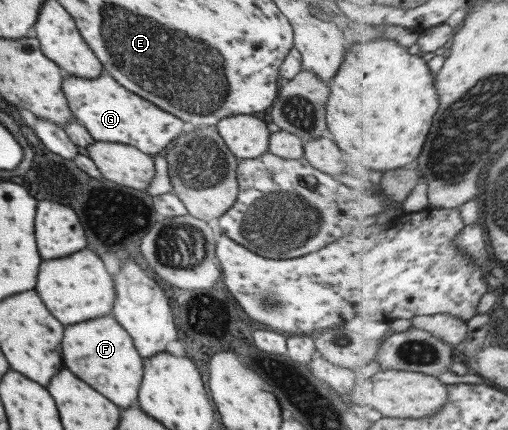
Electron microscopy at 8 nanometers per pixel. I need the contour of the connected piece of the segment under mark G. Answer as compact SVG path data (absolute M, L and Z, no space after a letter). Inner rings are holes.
M104 71L96 78L89 79L68 75L62 79L61 91L73 119L88 131L94 141L125 144L144 154L154 155L180 135L182 130L188 130L182 119L126 90Z

